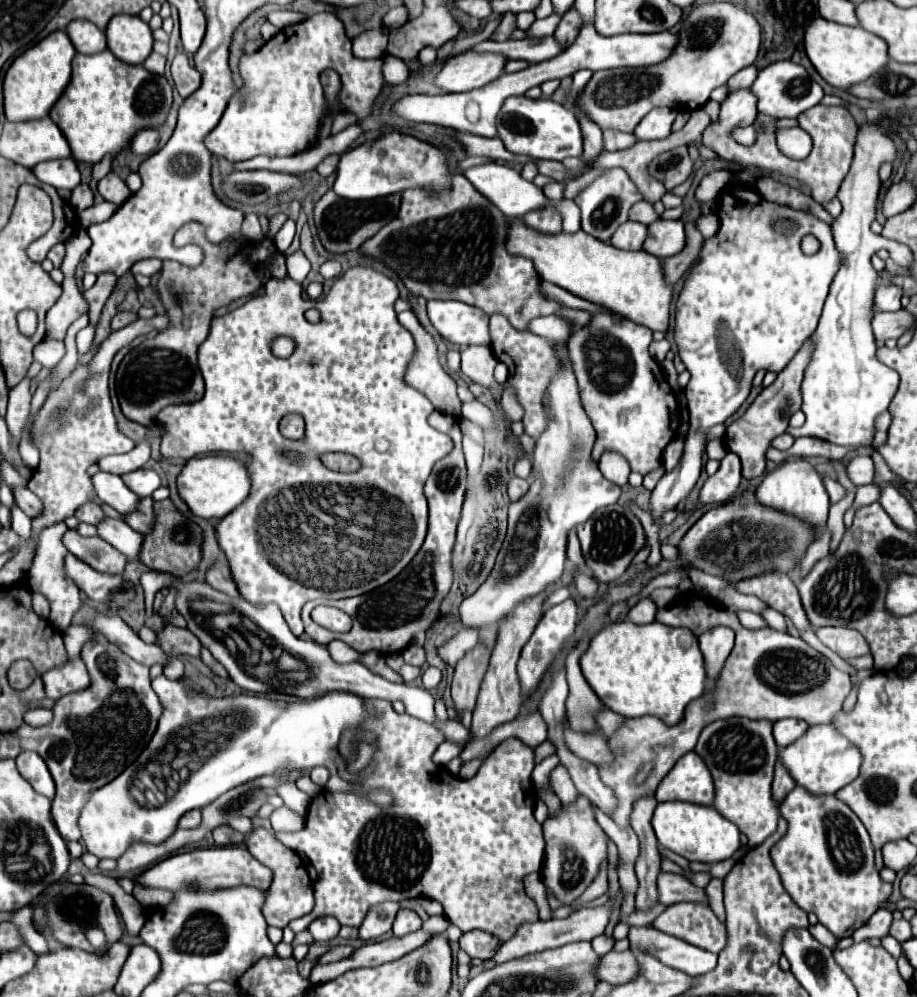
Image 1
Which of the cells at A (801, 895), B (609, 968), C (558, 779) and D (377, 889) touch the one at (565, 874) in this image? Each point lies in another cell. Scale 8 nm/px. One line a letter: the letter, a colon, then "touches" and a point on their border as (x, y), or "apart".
A: apart
B: apart
C: touches (572, 803)
D: touches (544, 847)

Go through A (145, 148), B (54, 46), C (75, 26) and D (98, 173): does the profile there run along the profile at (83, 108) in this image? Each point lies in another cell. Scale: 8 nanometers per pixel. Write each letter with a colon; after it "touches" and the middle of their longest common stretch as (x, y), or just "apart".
A: touches (139, 131)
B: touches (66, 87)
C: touches (92, 54)
D: touches (103, 159)

